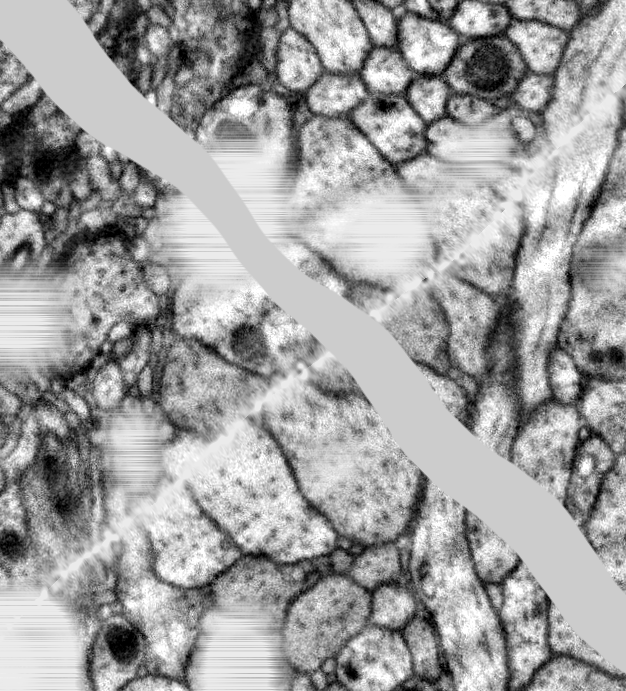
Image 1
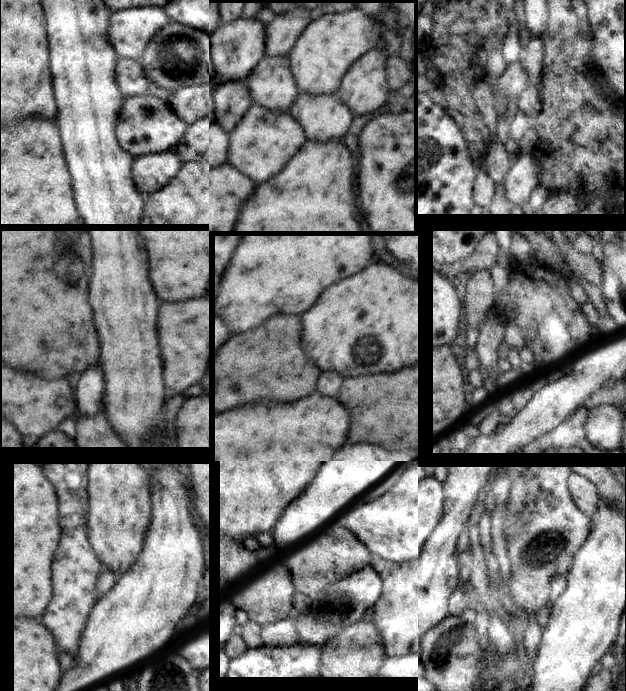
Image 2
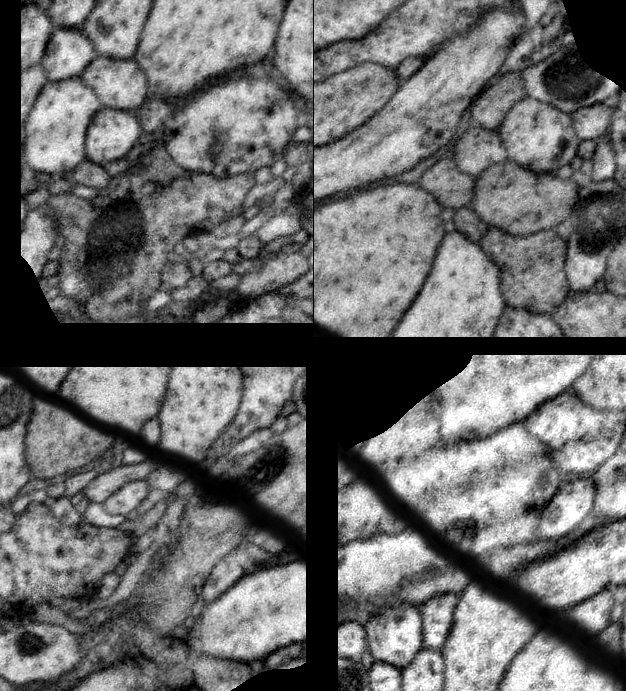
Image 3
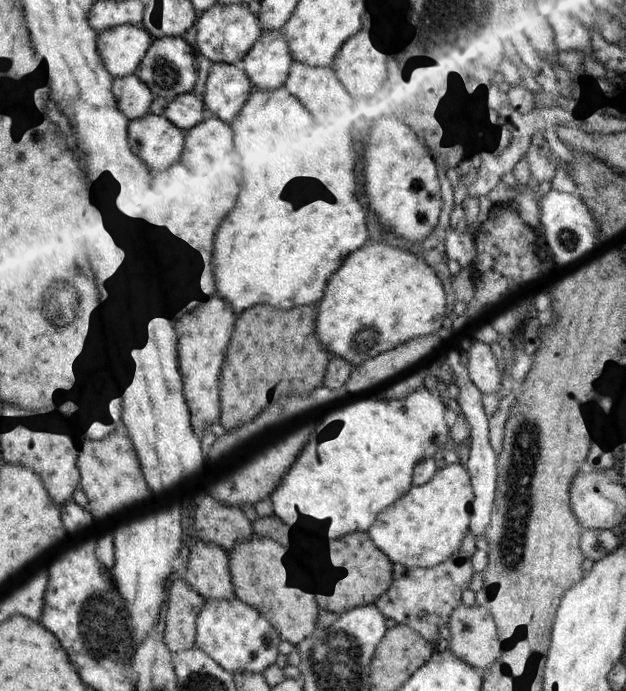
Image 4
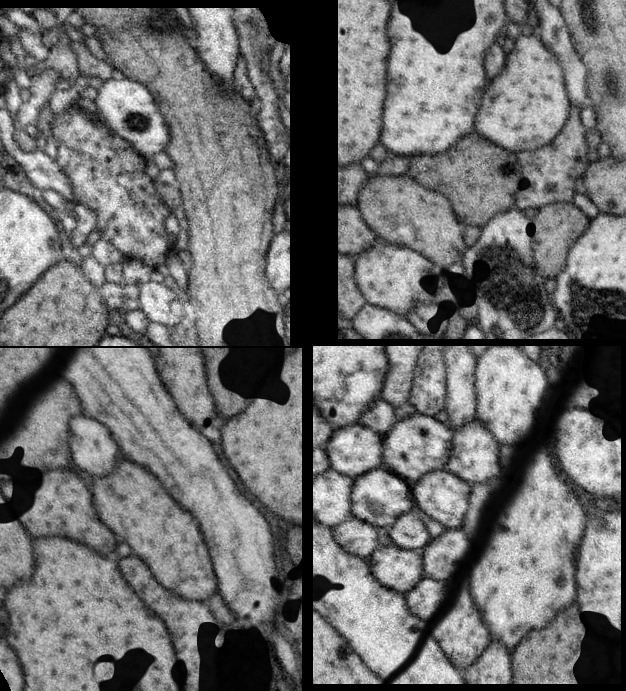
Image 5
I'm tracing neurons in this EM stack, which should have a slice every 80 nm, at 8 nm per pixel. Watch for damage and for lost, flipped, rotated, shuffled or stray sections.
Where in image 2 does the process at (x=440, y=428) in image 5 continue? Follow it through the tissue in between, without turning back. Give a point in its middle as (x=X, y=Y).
(x=234, y=49)

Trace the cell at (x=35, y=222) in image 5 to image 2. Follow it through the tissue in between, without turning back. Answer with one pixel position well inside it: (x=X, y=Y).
(x=373, y=322)

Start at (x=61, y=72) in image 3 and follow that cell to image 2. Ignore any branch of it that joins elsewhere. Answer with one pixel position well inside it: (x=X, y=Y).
(x=270, y=85)

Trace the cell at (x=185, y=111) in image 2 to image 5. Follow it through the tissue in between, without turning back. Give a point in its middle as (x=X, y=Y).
(x=409, y=534)

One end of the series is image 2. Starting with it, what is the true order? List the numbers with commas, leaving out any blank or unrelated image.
2, 1, 3, 4, 5

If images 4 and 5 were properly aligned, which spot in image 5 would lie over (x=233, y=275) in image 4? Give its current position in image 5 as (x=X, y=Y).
(x=496, y=624)

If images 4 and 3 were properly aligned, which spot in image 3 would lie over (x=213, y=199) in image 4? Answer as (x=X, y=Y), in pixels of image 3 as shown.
(x=486, y=679)

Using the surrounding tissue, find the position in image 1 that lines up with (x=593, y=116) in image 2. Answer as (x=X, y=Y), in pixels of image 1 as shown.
(x=36, y=119)

